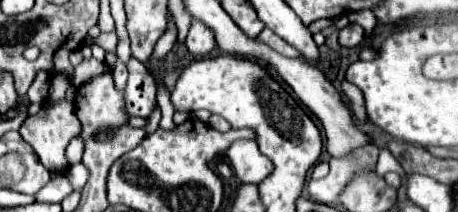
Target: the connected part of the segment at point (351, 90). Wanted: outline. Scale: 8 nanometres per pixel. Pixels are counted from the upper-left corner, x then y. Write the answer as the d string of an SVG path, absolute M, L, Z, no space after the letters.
M346 79L342 81L341 89L349 97L349 101L351 101L351 111L355 115L355 119L359 123L363 123L365 121L365 102L361 90Z

